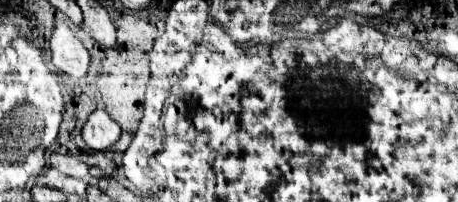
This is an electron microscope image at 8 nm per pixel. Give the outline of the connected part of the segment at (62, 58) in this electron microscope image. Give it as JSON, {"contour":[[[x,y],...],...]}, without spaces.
{"contour":[[[61,21],[55,23],[55,31],[51,37],[51,53],[57,71],[69,75],[75,83],[87,75],[89,51],[73,35],[73,31]]]}

